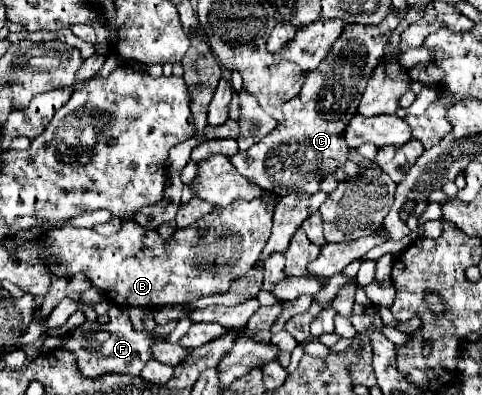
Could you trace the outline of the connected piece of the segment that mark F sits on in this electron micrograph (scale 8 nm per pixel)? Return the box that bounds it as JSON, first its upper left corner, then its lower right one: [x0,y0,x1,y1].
[59,309,153,379]

